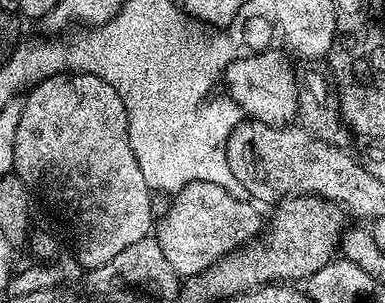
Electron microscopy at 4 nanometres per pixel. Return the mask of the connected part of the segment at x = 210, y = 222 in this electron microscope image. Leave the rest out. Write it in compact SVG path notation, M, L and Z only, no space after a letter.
M187 181L179 189L182 190L175 195L170 210L163 217L161 214L157 222L156 238L168 263L179 278L185 279L201 274L216 260L215 254L210 254L214 245L238 247L243 244L242 237L253 238L254 220L258 213L249 200L219 185L210 185L207 181Z

